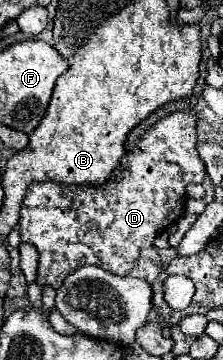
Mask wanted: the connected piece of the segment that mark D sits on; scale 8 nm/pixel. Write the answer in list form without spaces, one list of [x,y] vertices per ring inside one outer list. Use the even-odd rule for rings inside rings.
[[[186,109],[186,111],[174,111],[162,119],[158,119],[148,131],[144,131],[144,135],[140,137],[140,141],[132,147],[132,151],[126,151],[124,159],[120,161],[118,169],[112,171],[112,177],[104,183],[104,185],[90,185],[90,187],[84,187],[84,185],[60,185],[60,183],[54,183],[54,181],[42,181],[42,183],[32,183],[28,187],[28,193],[22,201],[22,209],[20,209],[20,235],[22,235],[22,241],[24,243],[32,243],[38,253],[40,253],[40,265],[38,265],[38,277],[36,277],[36,283],[40,287],[44,285],[50,285],[54,289],[58,289],[62,285],[62,281],[74,273],[76,269],[84,267],[84,265],[96,265],[96,267],[102,267],[114,275],[120,275],[120,277],[126,277],[130,273],[130,269],[134,267],[134,263],[138,261],[140,257],[140,251],[146,249],[146,247],[152,247],[152,241],[154,237],[158,237],[162,231],[166,231],[170,225],[174,225],[182,215],[184,215],[184,205],[186,205],[186,185],[188,183],[202,183],[202,179],[206,177],[206,165],[204,161],[200,159],[198,151],[196,151],[196,143],[198,143],[198,135],[196,135],[196,113],[194,109]]]

